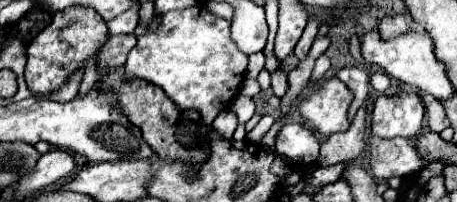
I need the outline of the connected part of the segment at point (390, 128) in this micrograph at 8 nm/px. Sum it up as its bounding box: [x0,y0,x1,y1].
[372,93,424,141]

